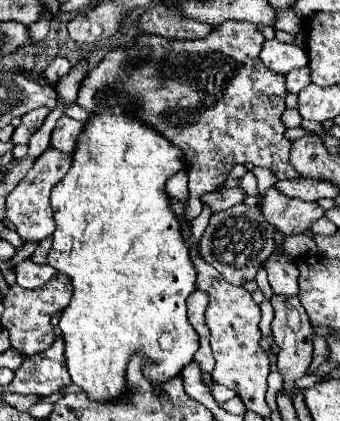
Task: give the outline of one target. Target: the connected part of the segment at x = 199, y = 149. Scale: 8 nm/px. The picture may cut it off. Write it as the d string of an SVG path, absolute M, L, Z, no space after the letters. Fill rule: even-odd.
M225 21L223 25L217 25L217 29L201 39L201 41L173 41L173 39L165 39L165 37L157 37L157 35L143 35L137 39L137 43L133 43L131 47L123 47L123 49L113 49L109 51L103 61L91 69L87 73L87 77L83 79L81 83L81 89L79 89L79 97L77 97L77 105L83 107L85 111L93 111L93 105L97 101L97 95L105 89L105 87L113 87L125 103L133 103L133 107L137 109L137 115L141 115L141 121L145 121L147 125L151 125L155 131L161 131L169 141L177 143L183 151L183 155L186 163L186 171L188 174L188 189L189 195L193 201L199 199L199 195L203 193L209 193L209 191L217 191L221 189L223 181L227 179L227 173L235 167L235 165L245 165L245 163L251 163L251 165L257 165L257 167L267 167L271 169L277 179L291 179L291 163L289 163L289 151L291 151L291 141L285 137L285 125L281 123L281 113L285 111L285 95L287 95L287 87L285 87L285 75L279 75L271 69L267 69L265 65L261 65L261 59L259 59L259 51L263 47L265 39L261 35L261 31L255 27L255 25L247 25L247 23L241 23L241 21Z

